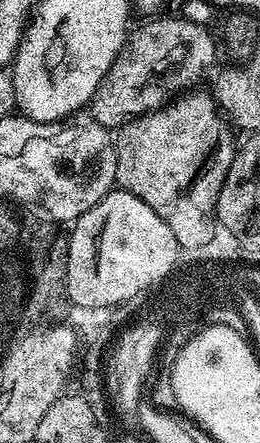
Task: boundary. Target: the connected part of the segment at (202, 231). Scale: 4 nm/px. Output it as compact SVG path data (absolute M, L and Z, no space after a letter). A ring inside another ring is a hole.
M190 91L185 95L178 97L168 103L162 109L156 109L153 113L144 114L136 117L133 121L128 121L120 126L115 134L116 143L116 185L125 189L130 195L134 195L138 199L142 199L142 203L146 203L146 207L150 207L150 211L154 211L154 215L158 215L158 219L162 219L162 223L166 223L166 227L170 227L170 231L174 231L174 239L179 238L183 246L201 246L201 244L209 237L209 219L206 219L212 206L212 198L216 196L216 189L219 189L220 178L224 176L225 169L228 168L229 149L228 140L223 128L226 121L220 116L218 106L211 96L208 97L201 91Z

